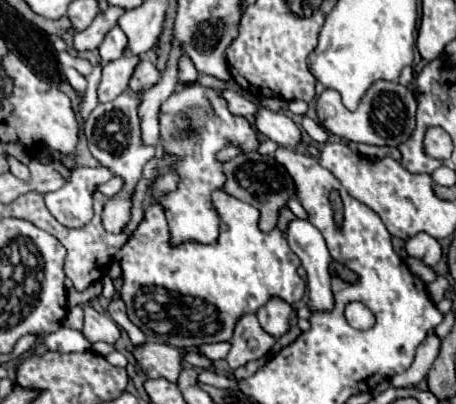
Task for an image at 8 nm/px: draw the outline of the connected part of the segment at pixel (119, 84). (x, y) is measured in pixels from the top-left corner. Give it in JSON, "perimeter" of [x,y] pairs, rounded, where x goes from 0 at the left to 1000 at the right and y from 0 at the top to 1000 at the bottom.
{"perimeter":[[[270,139],[261,149],[235,153],[217,208],[217,252],[239,252],[265,238],[283,218],[283,198],[305,153],[309,153],[305,139]]]}

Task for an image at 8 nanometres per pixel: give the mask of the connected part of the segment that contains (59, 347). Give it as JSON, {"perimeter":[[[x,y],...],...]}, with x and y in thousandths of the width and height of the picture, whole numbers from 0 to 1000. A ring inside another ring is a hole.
{"perimeter":[[[134,807],[129,817],[99,832],[99,856],[125,871],[191,871],[200,847],[182,832],[182,822]]]}

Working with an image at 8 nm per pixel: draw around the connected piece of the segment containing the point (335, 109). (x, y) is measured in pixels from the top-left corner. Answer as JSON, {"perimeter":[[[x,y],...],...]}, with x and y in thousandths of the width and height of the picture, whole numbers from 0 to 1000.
{"perimeter":[[[827,198],[805,223],[779,277],[752,262],[748,233],[739,223],[721,218],[695,243],[695,287],[704,312],[713,312],[726,332],[739,332],[757,347],[822,361],[879,361],[888,347],[897,347],[897,337],[910,322],[910,282],[914,282],[910,233],[893,213],[853,198]]]}

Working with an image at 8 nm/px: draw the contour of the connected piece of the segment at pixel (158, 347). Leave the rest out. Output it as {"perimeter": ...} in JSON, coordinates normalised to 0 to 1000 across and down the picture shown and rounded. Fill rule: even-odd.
{"perimeter":[[[322,842],[292,856],[292,881],[322,936],[366,936],[384,946],[397,921],[397,871],[371,851]]]}

